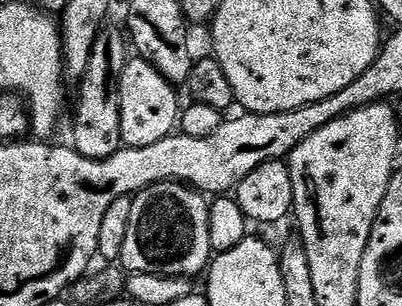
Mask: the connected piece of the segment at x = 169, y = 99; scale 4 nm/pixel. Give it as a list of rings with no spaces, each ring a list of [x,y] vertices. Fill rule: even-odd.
[[[135,55],[130,58],[121,71],[121,135],[126,148],[149,147],[149,143],[161,143],[161,139],[172,136],[181,121],[181,104],[176,86],[157,71],[144,57]]]

